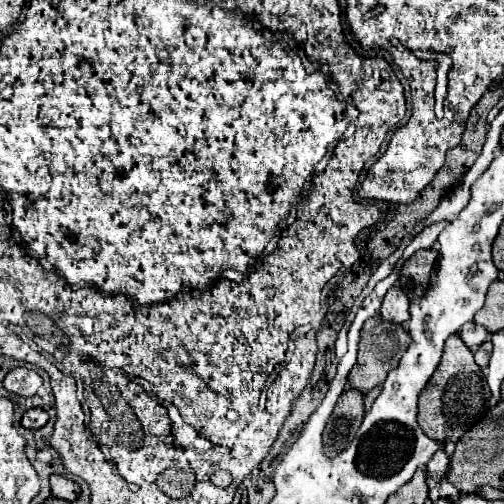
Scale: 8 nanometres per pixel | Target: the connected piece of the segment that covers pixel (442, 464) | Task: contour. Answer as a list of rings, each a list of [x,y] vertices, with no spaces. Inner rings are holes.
[[[439,448],[439,452],[427,464],[427,486],[429,488],[437,486],[447,476],[447,470],[449,470],[449,458],[445,450]]]

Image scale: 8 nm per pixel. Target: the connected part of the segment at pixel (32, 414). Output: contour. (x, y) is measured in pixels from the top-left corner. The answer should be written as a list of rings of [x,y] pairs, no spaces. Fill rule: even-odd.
[[[31,408],[31,410],[27,410],[27,412],[23,414],[21,424],[23,424],[25,428],[29,428],[29,430],[35,430],[35,428],[45,426],[47,420],[49,420],[49,414],[47,414],[43,408]]]

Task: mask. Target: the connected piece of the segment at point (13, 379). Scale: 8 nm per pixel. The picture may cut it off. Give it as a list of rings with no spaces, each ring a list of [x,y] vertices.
[[[15,368],[15,370],[11,370],[5,376],[5,380],[3,380],[5,390],[9,390],[13,394],[19,394],[23,398],[35,396],[39,392],[41,384],[43,384],[41,376],[37,372],[33,372],[33,370],[27,370],[27,368]]]

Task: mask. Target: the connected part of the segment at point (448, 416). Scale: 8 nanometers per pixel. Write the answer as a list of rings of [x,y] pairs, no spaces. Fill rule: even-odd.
[[[453,334],[445,342],[445,352],[437,372],[431,376],[429,384],[419,396],[419,426],[421,430],[431,436],[433,440],[457,442],[469,428],[473,428],[489,410],[491,392],[485,384],[485,376],[481,368],[473,360],[473,352]],[[453,376],[455,376],[455,390],[453,390]]]

